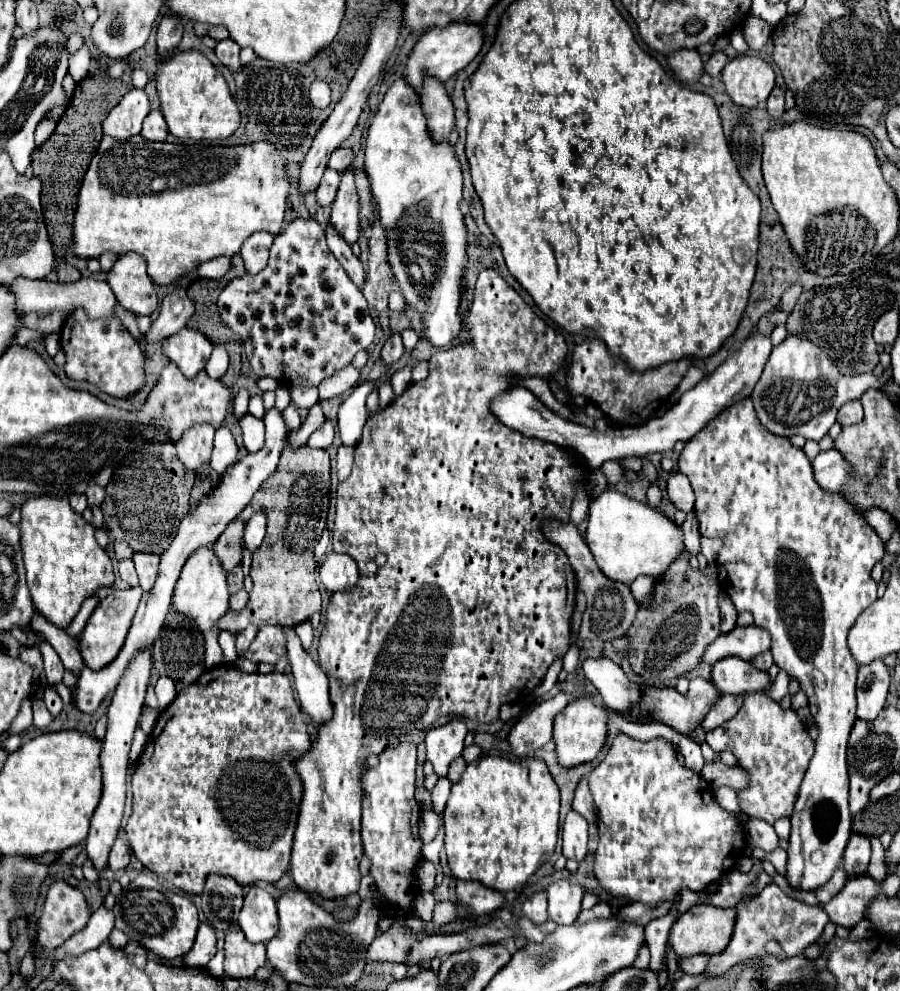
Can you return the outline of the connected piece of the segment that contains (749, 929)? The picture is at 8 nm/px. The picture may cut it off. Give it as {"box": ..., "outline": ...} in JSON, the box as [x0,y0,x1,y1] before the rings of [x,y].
{"box":[704,883,828,975],"outline":[[[770,883],[762,889],[762,893],[756,897],[756,903],[752,903],[752,907],[736,907],[736,909],[738,909],[738,919],[736,919],[734,937],[724,953],[708,959],[704,975],[722,975],[728,969],[732,969],[732,965],[738,965],[742,961],[762,955],[768,939],[776,939],[782,945],[786,957],[802,955],[804,949],[822,935],[822,931],[828,923],[828,915],[824,913],[822,907],[812,907],[812,905],[800,903],[800,901],[788,897],[784,891],[780,891],[778,885],[774,885],[774,883]]]}

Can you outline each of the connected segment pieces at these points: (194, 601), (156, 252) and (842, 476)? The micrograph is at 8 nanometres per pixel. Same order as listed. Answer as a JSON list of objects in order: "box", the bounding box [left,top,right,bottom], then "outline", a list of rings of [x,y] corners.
[{"box":[172,547,228,667],"outline":[[[200,547],[198,551],[194,551],[184,569],[182,575],[176,583],[174,595],[172,595],[172,603],[174,603],[174,611],[178,611],[184,617],[192,617],[192,621],[196,621],[204,633],[206,639],[206,667],[216,667],[216,665],[224,665],[224,655],[222,649],[218,645],[218,635],[220,635],[220,627],[218,621],[220,617],[228,611],[228,579],[226,579],[226,571],[220,565],[220,559],[216,557],[214,549],[210,547]]]},{"box":[72,135,290,285],"outline":[[[104,135],[78,191],[72,253],[78,259],[98,259],[104,251],[112,251],[118,257],[138,253],[146,257],[148,275],[154,283],[172,285],[212,257],[238,253],[242,241],[256,231],[278,235],[290,189],[284,167],[286,161],[280,151],[264,141],[238,147],[212,147],[150,143],[142,135],[118,141]]]},{"box":[812,451,848,493],"outline":[[[820,451],[812,461],[816,483],[830,493],[840,493],[840,487],[848,481],[848,461],[836,451]]]}]

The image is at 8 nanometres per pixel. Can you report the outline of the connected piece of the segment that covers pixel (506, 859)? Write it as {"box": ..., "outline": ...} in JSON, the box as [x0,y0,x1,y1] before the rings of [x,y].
{"box":[444,757,560,891],"outline":[[[480,757],[466,767],[460,781],[452,785],[452,793],[444,811],[446,827],[446,853],[448,867],[462,881],[478,881],[496,891],[512,891],[522,887],[526,879],[546,863],[558,841],[558,809],[560,793],[544,761],[534,757],[506,759],[506,757]]]}

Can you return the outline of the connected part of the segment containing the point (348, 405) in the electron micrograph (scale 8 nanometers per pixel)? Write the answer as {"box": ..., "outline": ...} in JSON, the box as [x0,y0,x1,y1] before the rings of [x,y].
{"box":[338,375,390,445],"outline":[[[384,375],[378,381],[370,381],[370,383],[360,383],[352,395],[340,405],[338,411],[338,431],[340,431],[340,439],[344,445],[356,445],[362,437],[362,427],[368,419],[368,411],[366,411],[366,397],[372,391],[372,387],[380,387],[382,381],[390,379],[390,375]]]}

